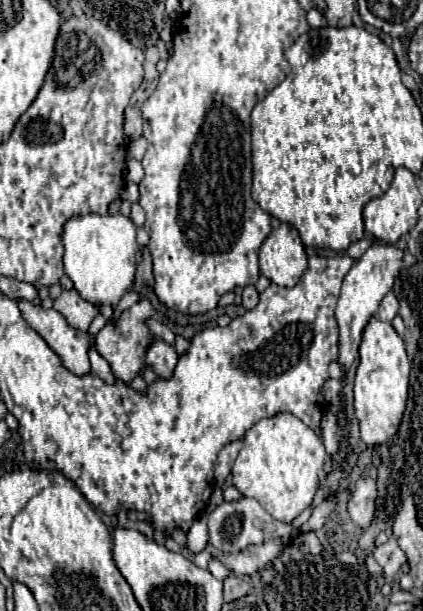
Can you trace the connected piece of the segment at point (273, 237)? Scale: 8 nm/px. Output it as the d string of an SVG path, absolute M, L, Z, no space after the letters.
M292 224L272 230L260 248L260 272L278 286L292 288L308 268L300 234Z

